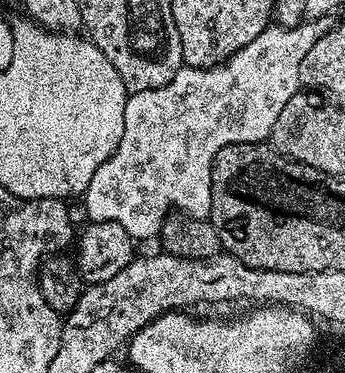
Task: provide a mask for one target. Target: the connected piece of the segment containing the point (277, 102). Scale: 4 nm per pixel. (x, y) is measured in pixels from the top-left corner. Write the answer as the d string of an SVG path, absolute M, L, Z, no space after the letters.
M325 19L306 20L291 28L267 26L248 46L231 56L225 64L215 68L182 67L172 82L156 90L131 92L124 106L124 134L120 146L102 163L100 170L92 174L84 197L86 212L93 222L120 222L135 241L150 240L159 235L164 219L162 208L154 204L158 192L166 192L167 209L185 212L201 220L207 219L212 206L212 182L210 171L216 154L229 144L260 144L270 139L272 126L280 118L280 110L292 94L300 91L300 62L304 54L327 30Z

